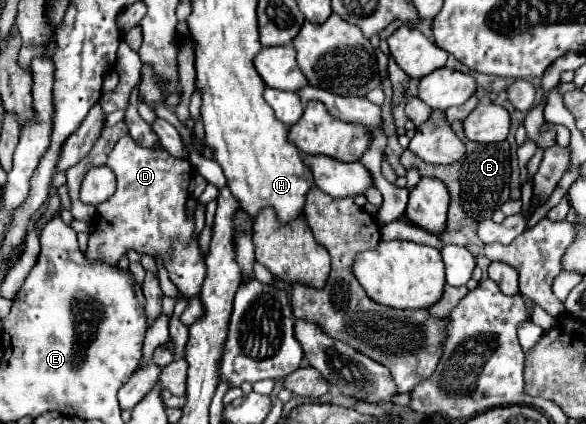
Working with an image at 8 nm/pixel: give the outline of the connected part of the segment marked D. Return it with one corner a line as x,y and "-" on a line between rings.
122,136
108,154
106,166
116,174
116,192
96,206
96,232
88,236
88,250
84,256
88,260
106,260
114,266
118,266
128,250
150,254
152,258
158,256
174,286
186,298
196,296
206,278
206,264
196,240
194,216
186,212
186,202
190,198
188,186
194,174
192,164
166,154
164,148
142,148
130,136

